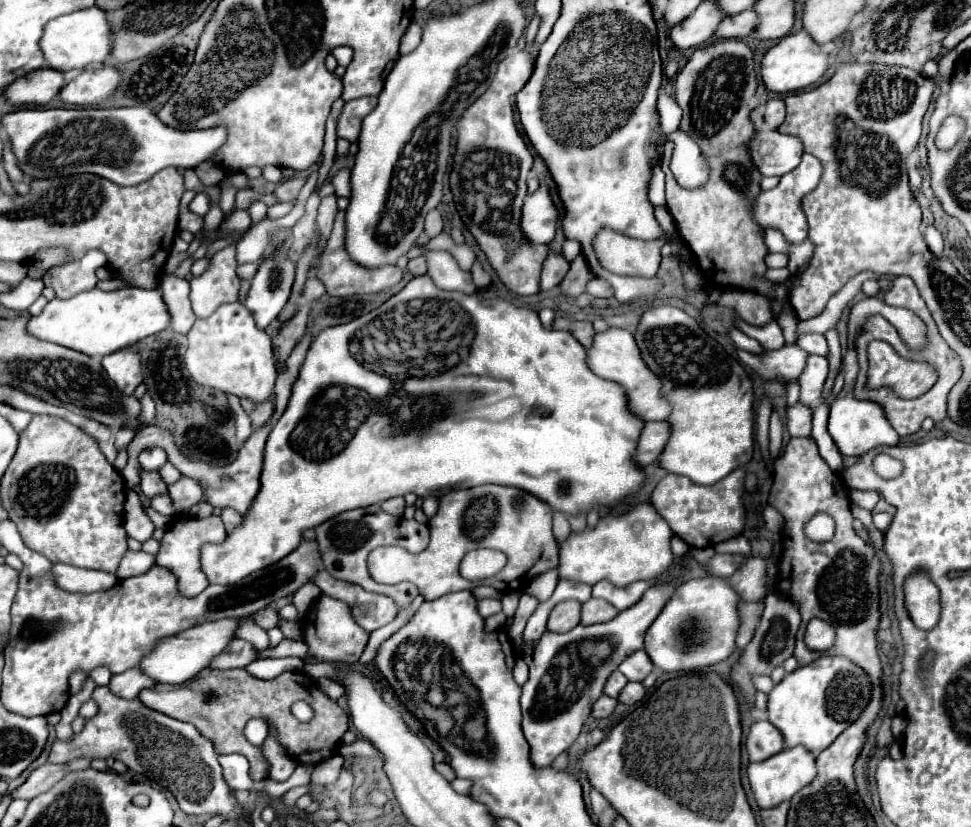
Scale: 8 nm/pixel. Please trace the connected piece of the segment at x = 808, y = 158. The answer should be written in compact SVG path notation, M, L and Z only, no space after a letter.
M805 153L799 167L795 171L783 175L775 189L761 191L755 197L755 203L753 203L753 219L755 219L755 223L761 225L761 227L779 229L789 243L803 243L807 239L807 219L805 219L803 211L801 211L801 199L803 199L803 195L807 195L809 191L813 191L817 187L819 177L821 177L821 163L813 155Z

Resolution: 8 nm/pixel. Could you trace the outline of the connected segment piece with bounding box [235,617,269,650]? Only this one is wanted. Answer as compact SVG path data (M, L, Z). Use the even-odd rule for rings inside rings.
M251 617L243 620L235 631L235 637L250 642L257 650L269 647L267 631L260 628Z

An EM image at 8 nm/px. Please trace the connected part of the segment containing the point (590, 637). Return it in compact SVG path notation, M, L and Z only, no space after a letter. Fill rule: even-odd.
M675 569L673 579L659 579L659 585L651 587L637 605L621 611L615 619L607 623L597 623L589 627L577 625L575 629L561 635L545 631L537 645L533 643L525 647L523 661L529 665L529 679L523 685L521 711L523 733L527 743L531 745L531 761L535 767L551 765L559 753L575 743L585 719L591 713L591 705L603 693L607 677L627 655L643 647L645 631L665 607L667 599L673 595L675 579L679 575L681 569Z

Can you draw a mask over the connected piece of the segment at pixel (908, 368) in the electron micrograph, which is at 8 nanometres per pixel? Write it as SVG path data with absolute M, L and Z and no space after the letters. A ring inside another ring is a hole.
M871 341L867 357L867 389L887 387L903 399L913 399L923 395L937 381L937 373L931 365L901 359L885 341Z

